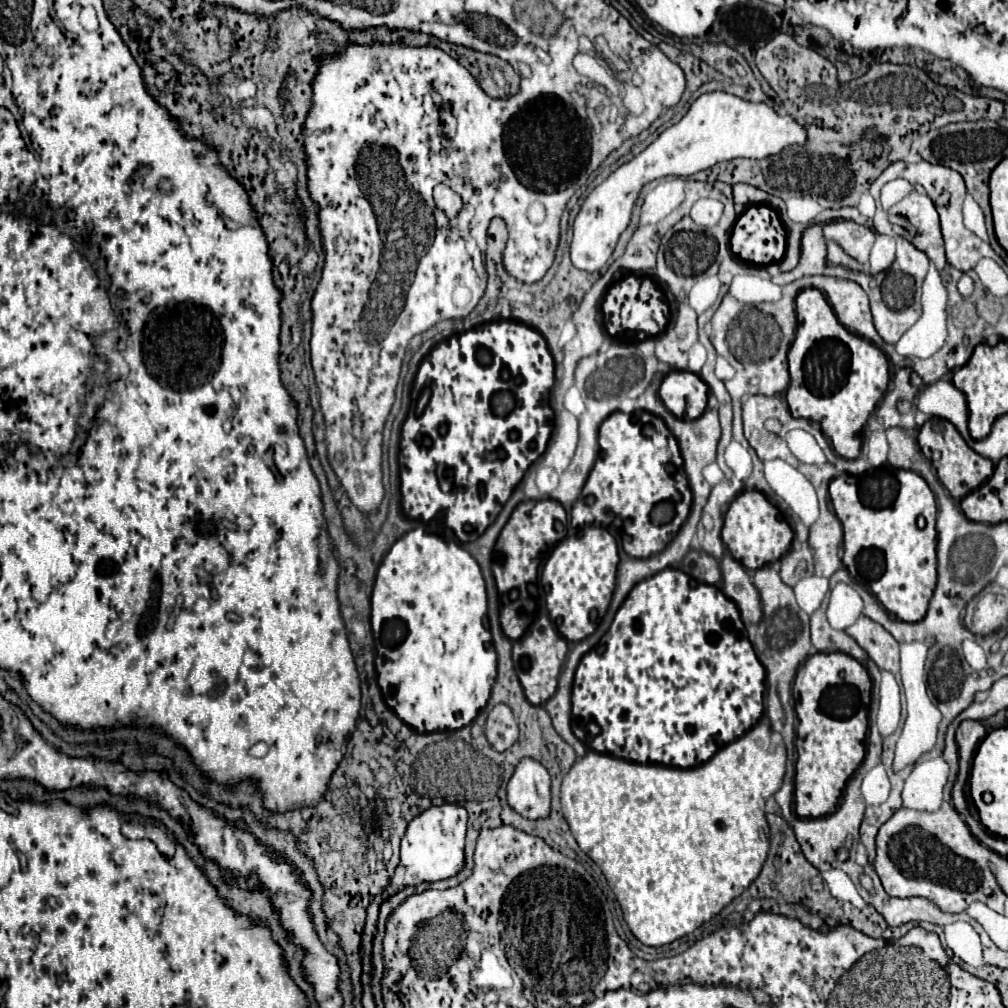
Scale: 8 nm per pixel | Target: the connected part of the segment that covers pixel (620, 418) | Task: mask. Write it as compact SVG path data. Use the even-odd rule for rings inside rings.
M644 410L632 414L614 412L600 426L600 454L570 516L572 526L578 528L602 522L604 510L614 512L632 540L624 550L634 558L648 558L662 552L676 536L688 518L690 504L692 492L680 448L664 420ZM658 504L670 504L670 522L652 522L652 508Z

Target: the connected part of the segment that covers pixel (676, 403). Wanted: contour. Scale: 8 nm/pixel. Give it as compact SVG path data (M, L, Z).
M672 370L660 386L660 398L674 416L694 420L706 410L708 384L694 372Z

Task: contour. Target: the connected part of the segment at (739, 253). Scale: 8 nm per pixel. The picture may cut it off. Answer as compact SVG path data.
M764 204L749 206L732 228L730 249L734 255L756 265L768 265L783 258L786 250L786 230L776 211Z

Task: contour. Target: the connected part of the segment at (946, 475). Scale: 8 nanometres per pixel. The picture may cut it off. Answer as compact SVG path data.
M932 418L922 426L918 432L918 444L920 444L924 456L936 468L940 482L948 488L948 492L952 494L954 500L962 500L966 494L970 494L974 488L978 488L982 482L986 482L994 472L992 460L976 454L964 442L964 438L956 430L956 426L944 418Z

